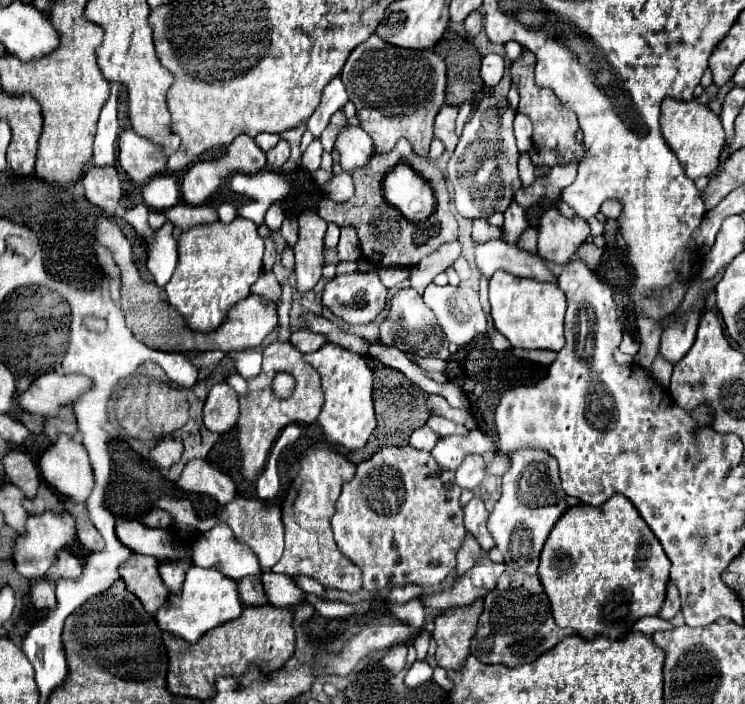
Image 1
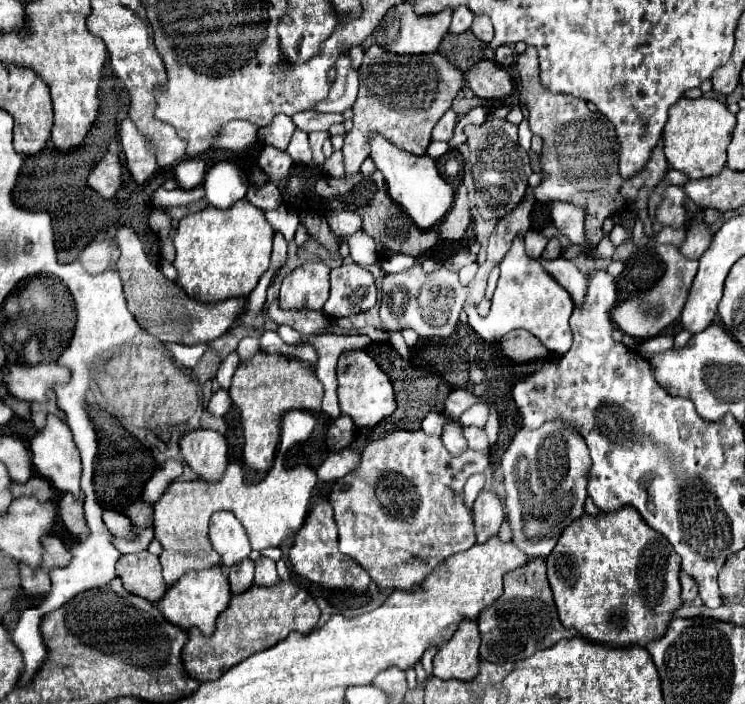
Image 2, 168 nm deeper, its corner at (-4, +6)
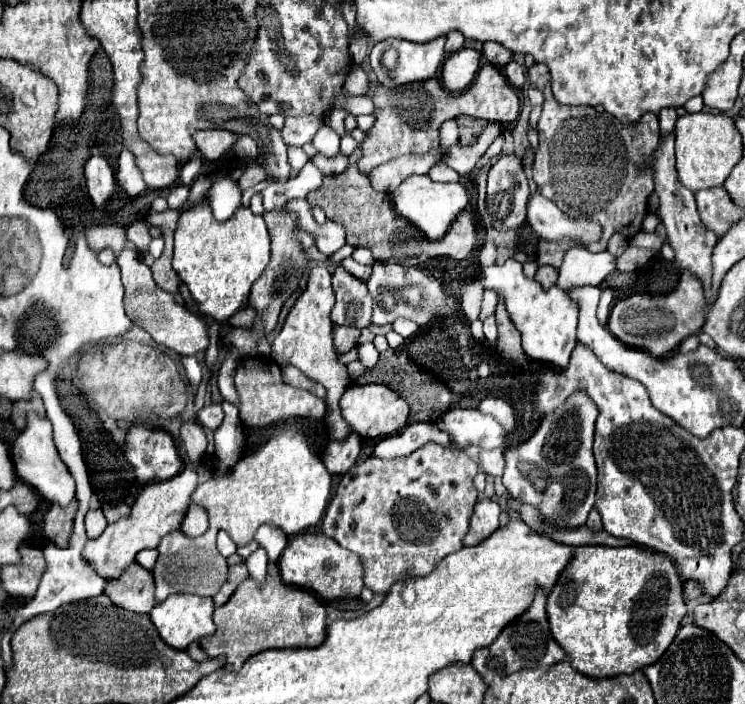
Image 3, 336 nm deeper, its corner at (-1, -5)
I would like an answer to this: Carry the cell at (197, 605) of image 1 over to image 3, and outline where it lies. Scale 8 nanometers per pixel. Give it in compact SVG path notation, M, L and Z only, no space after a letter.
M170 595L166 601L158 603L150 611L150 619L154 627L158 629L164 643L168 643L174 649L186 649L192 641L198 641L202 637L210 637L216 631L216 625L212 621L214 613L214 601L212 597L200 597L200 595Z

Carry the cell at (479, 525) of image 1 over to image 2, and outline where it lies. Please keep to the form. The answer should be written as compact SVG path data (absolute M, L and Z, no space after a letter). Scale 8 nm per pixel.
M483 490L473 504L473 518L475 518L477 542L485 542L487 538L495 536L505 518L499 496L495 492Z

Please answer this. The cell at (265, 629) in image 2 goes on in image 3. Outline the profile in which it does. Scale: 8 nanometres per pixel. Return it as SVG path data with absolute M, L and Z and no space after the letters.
M276 565L268 567L268 579L262 587L256 587L252 579L246 579L238 591L214 611L216 635L200 641L200 647L208 657L224 655L224 671L238 671L248 657L266 649L292 649L292 647L318 647L326 637L326 609L308 591L282 583Z

